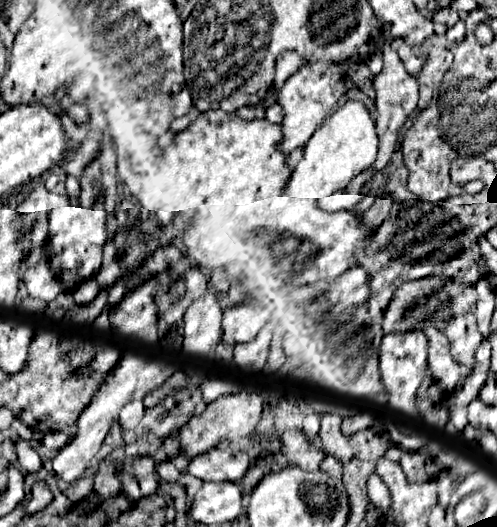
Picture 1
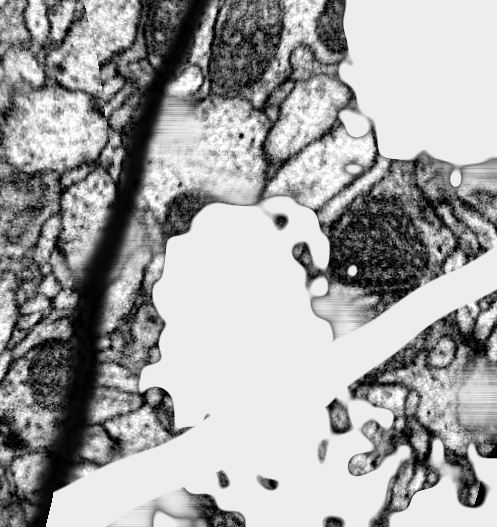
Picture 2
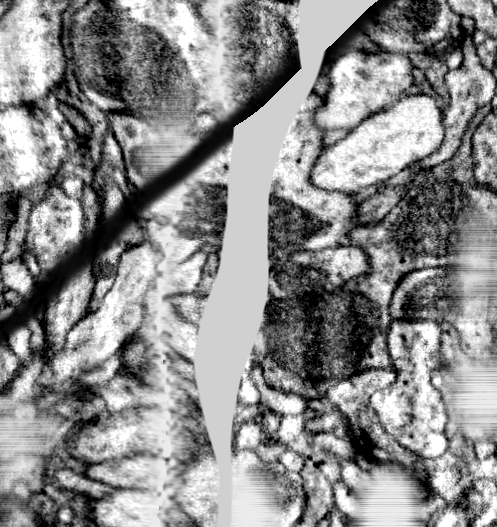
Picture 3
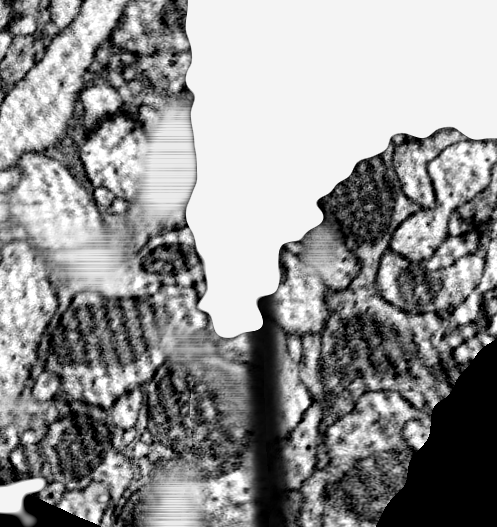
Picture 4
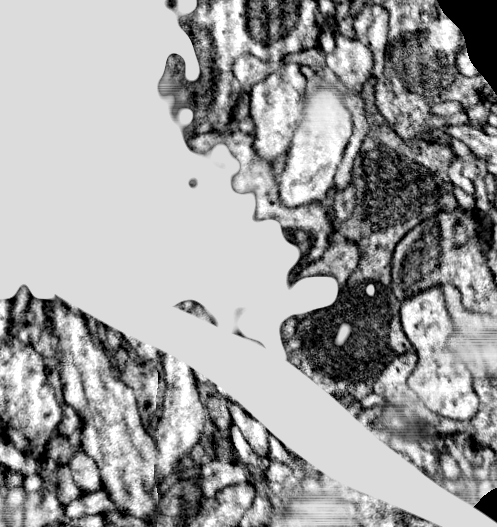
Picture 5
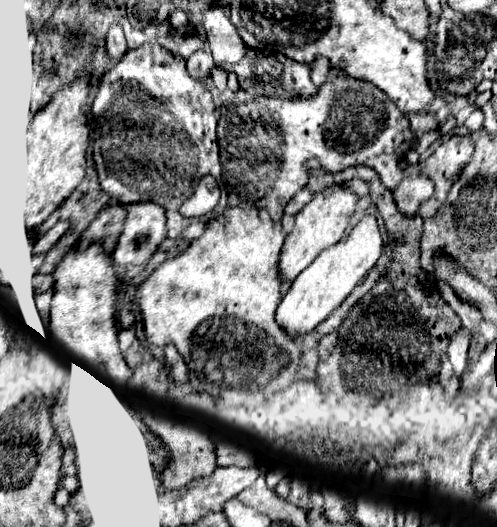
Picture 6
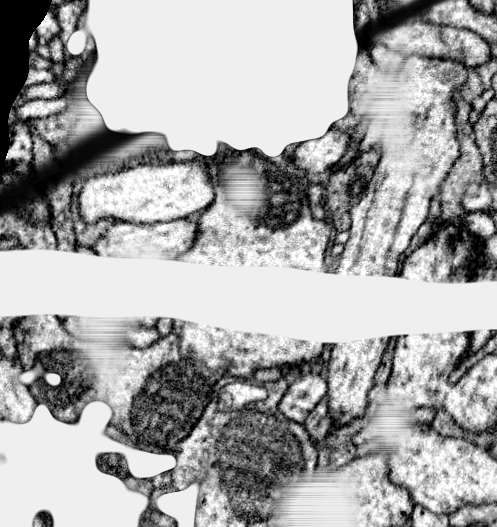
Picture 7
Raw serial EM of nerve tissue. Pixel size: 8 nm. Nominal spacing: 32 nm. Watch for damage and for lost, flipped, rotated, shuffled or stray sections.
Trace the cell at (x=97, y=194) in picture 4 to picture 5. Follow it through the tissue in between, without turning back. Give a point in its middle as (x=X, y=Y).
(x=30, y=335)

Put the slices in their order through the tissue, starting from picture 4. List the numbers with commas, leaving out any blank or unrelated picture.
4, 1, 3, 5, 2, 6, 7

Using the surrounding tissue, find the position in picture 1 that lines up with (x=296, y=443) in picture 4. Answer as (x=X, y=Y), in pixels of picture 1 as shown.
(x=389, y=119)

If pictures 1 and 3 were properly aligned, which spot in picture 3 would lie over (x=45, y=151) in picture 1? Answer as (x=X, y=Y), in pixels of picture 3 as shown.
(x=55, y=156)

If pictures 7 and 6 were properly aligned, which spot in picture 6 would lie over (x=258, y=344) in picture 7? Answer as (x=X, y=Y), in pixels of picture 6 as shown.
(x=206, y=257)

